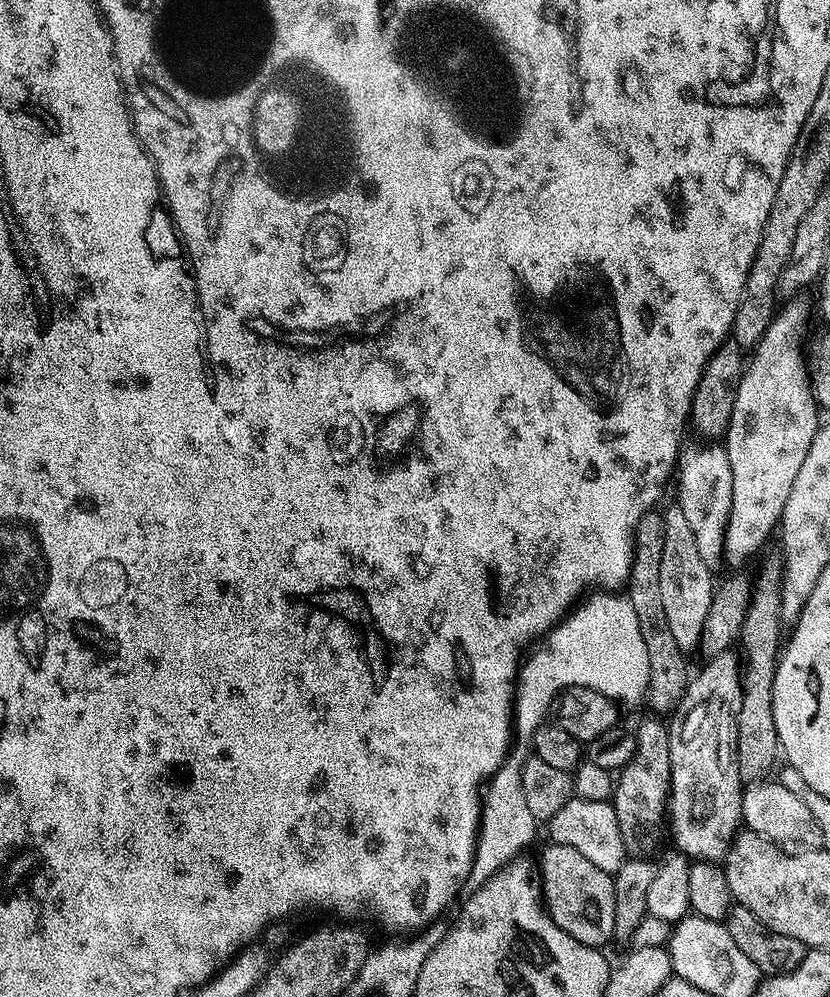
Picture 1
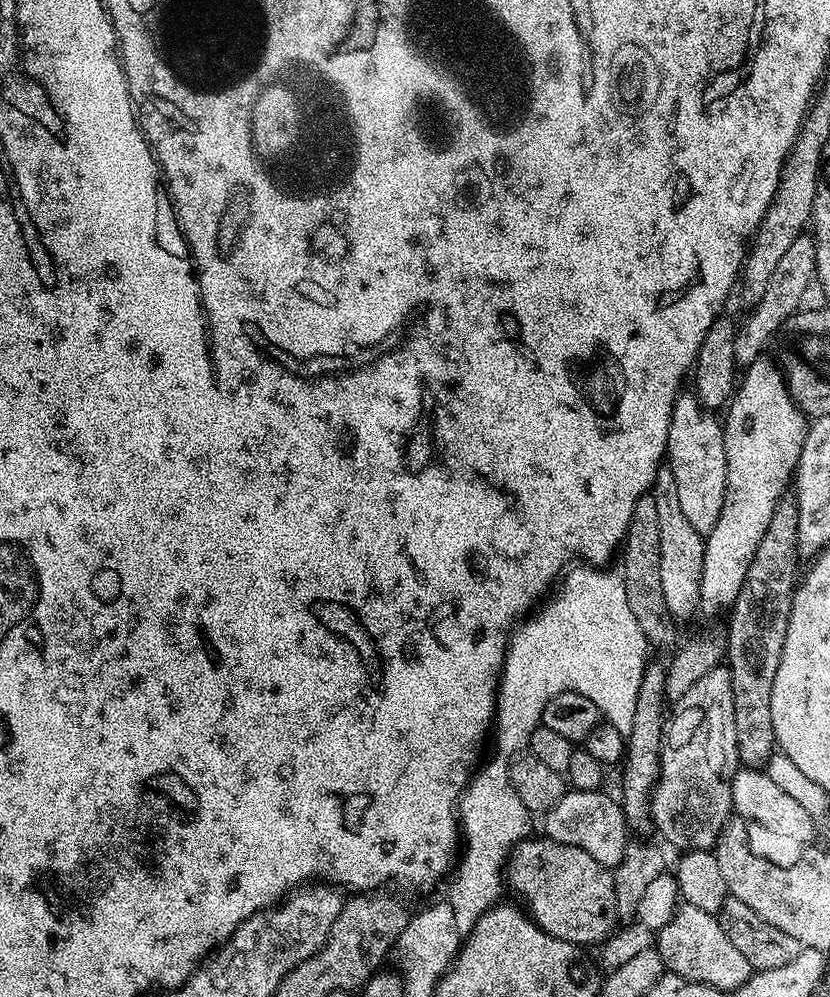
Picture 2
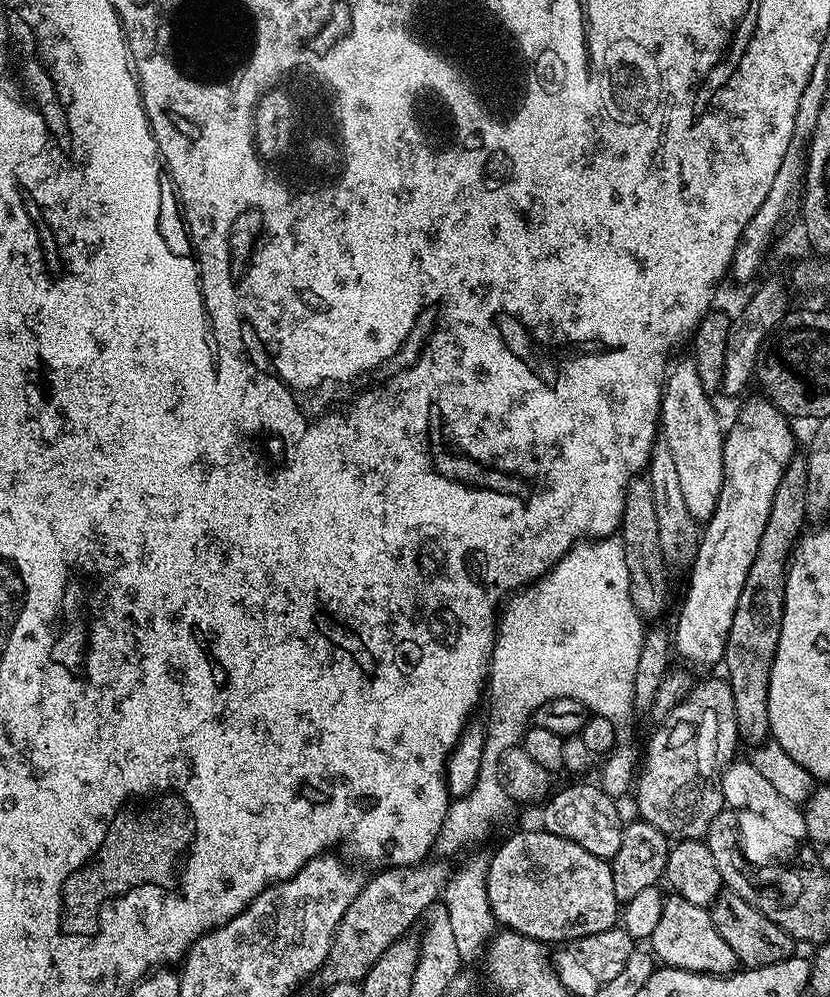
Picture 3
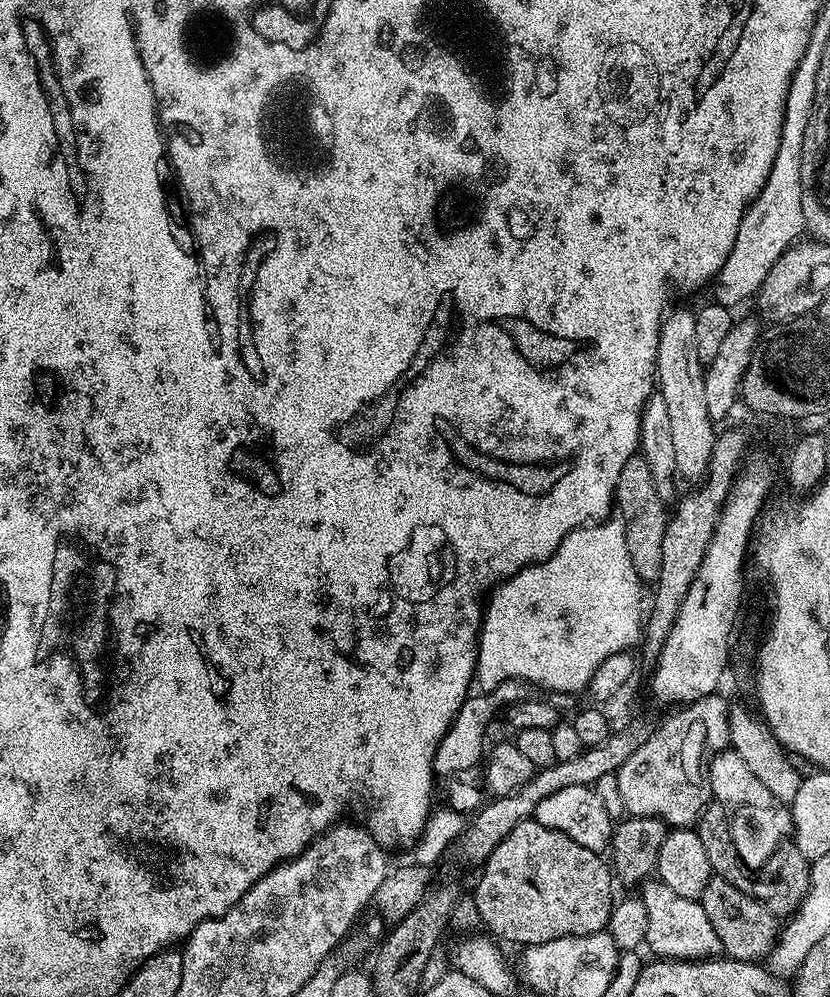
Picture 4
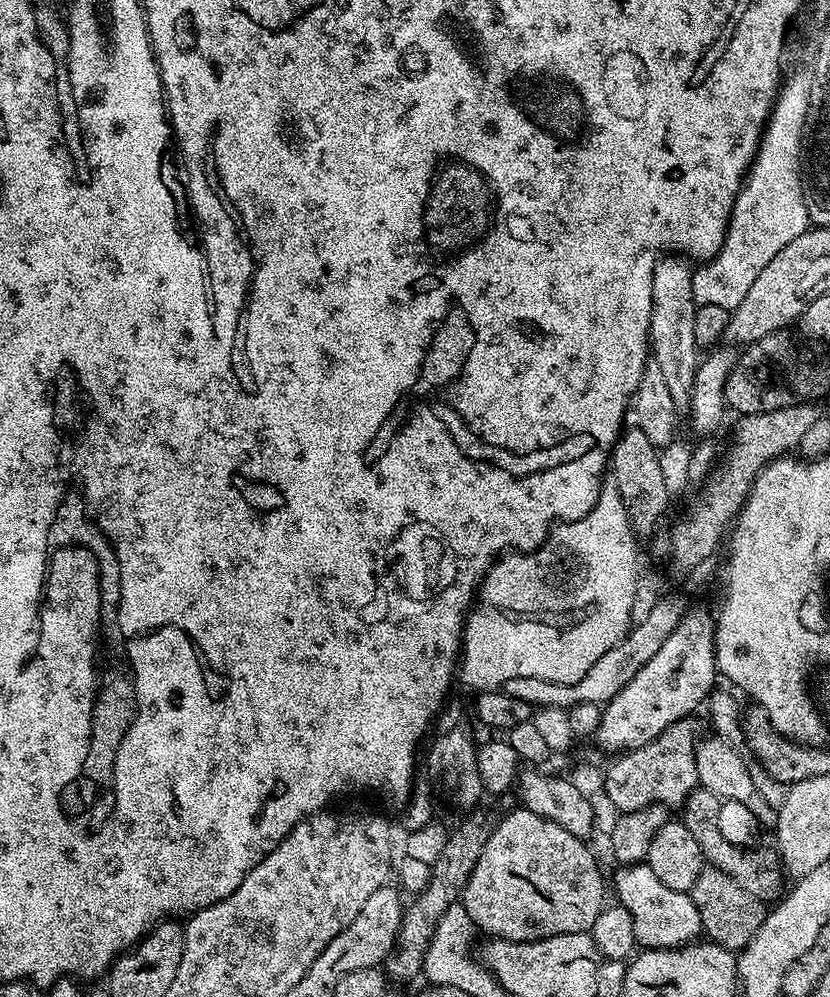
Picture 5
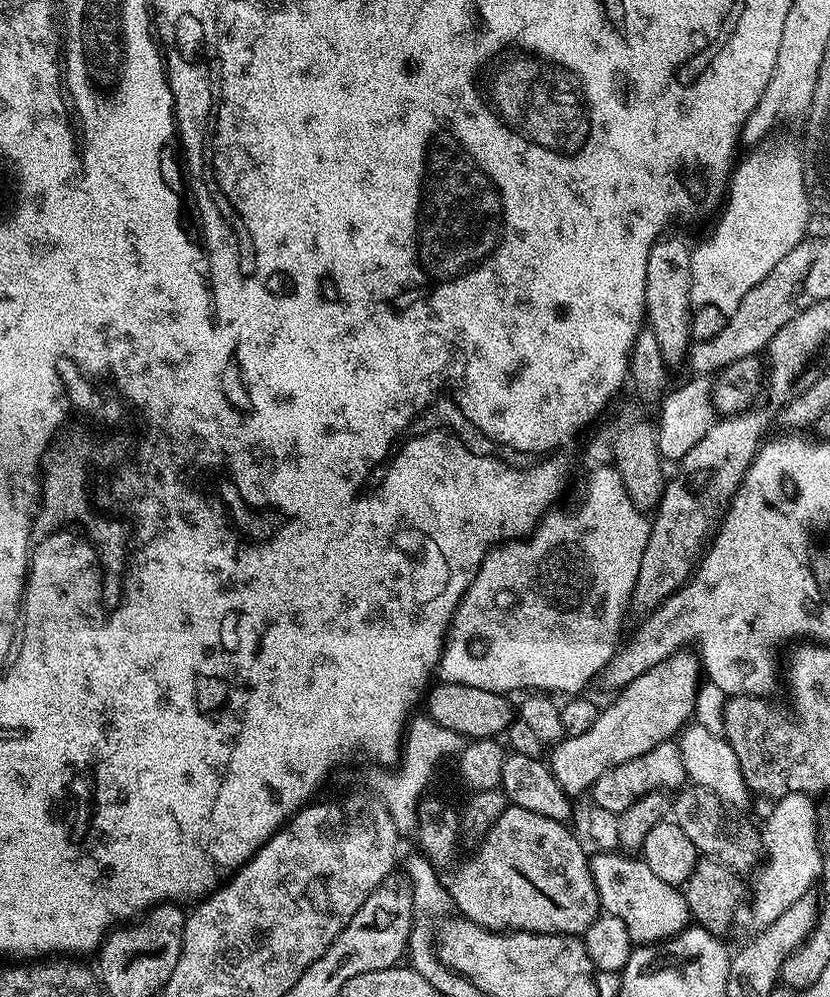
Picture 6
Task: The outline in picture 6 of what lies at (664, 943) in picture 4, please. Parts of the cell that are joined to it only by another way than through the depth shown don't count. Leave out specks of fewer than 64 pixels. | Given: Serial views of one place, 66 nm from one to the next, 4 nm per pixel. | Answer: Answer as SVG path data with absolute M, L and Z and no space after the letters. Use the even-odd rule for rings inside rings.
M597 852L591 857L592 878L600 900L601 909L614 918L626 922L633 945L659 944L677 936L684 928L689 927L690 917L683 891L675 884L662 882L654 870L646 866L642 858L636 860L632 854L614 852Z

